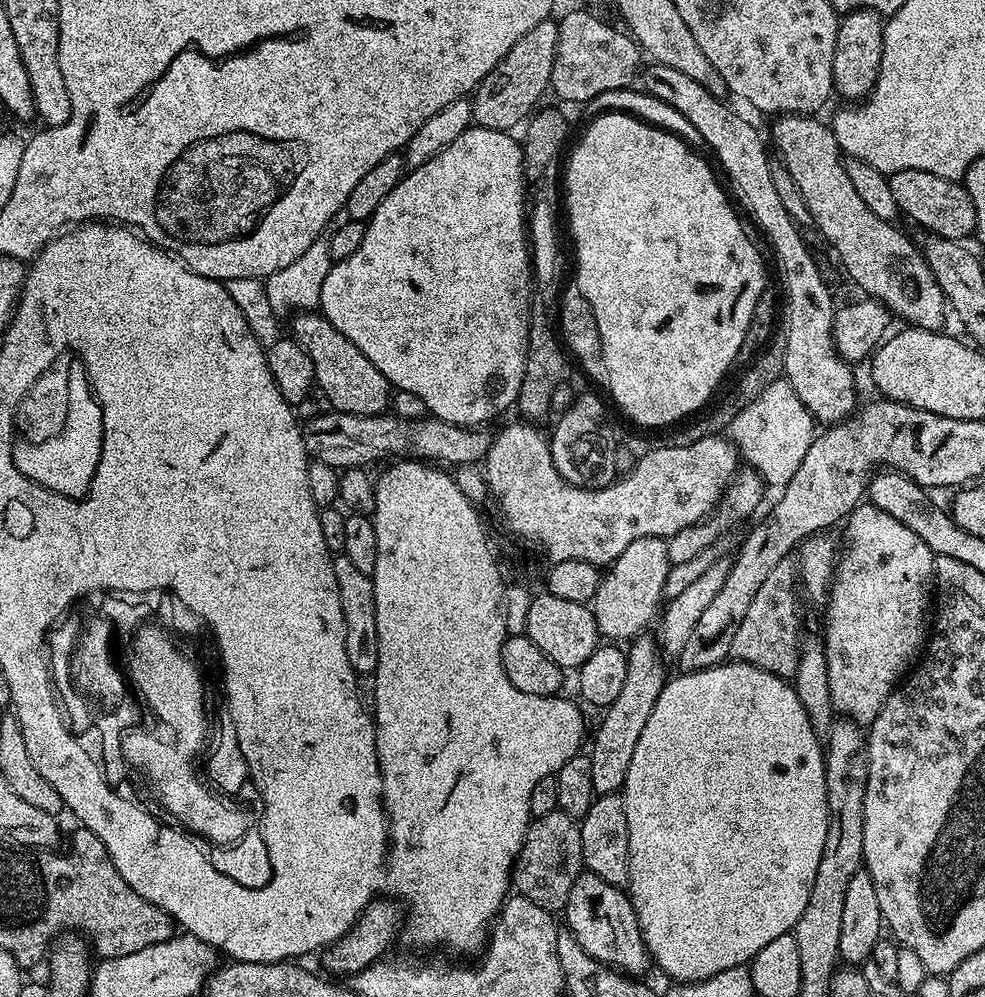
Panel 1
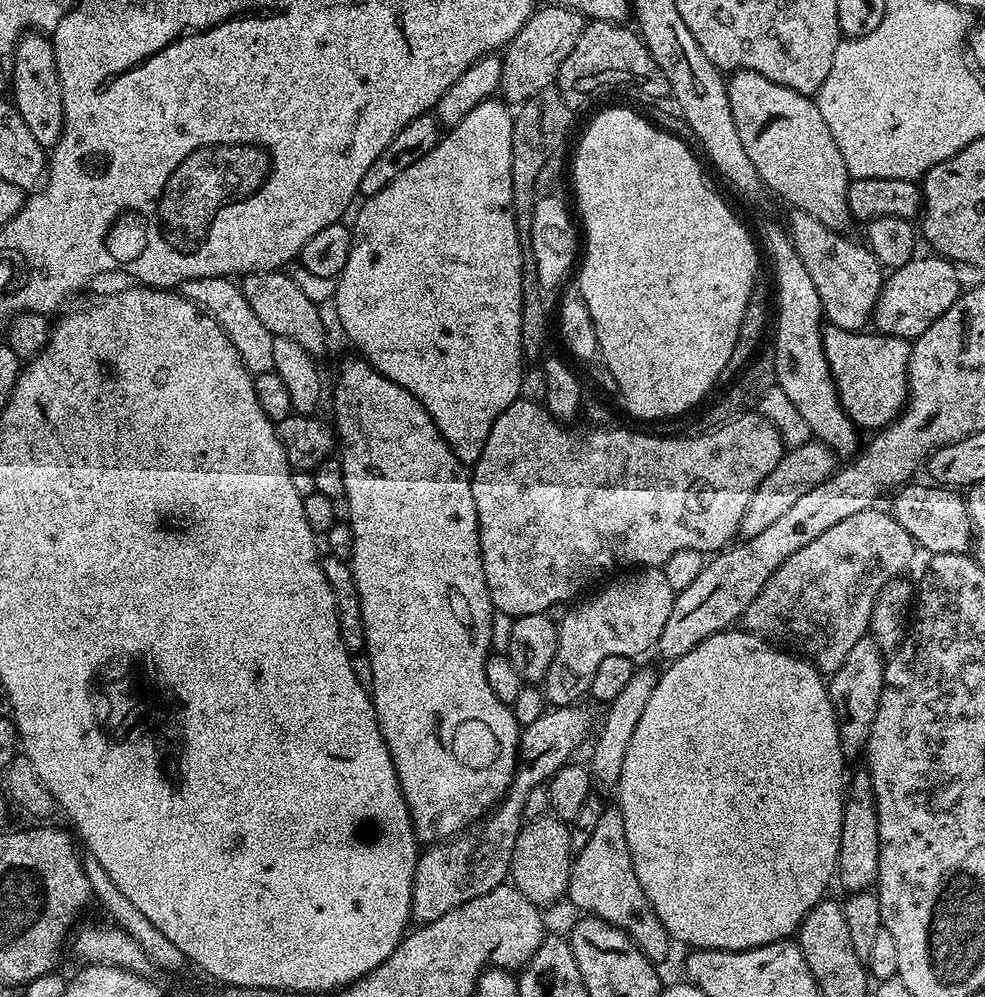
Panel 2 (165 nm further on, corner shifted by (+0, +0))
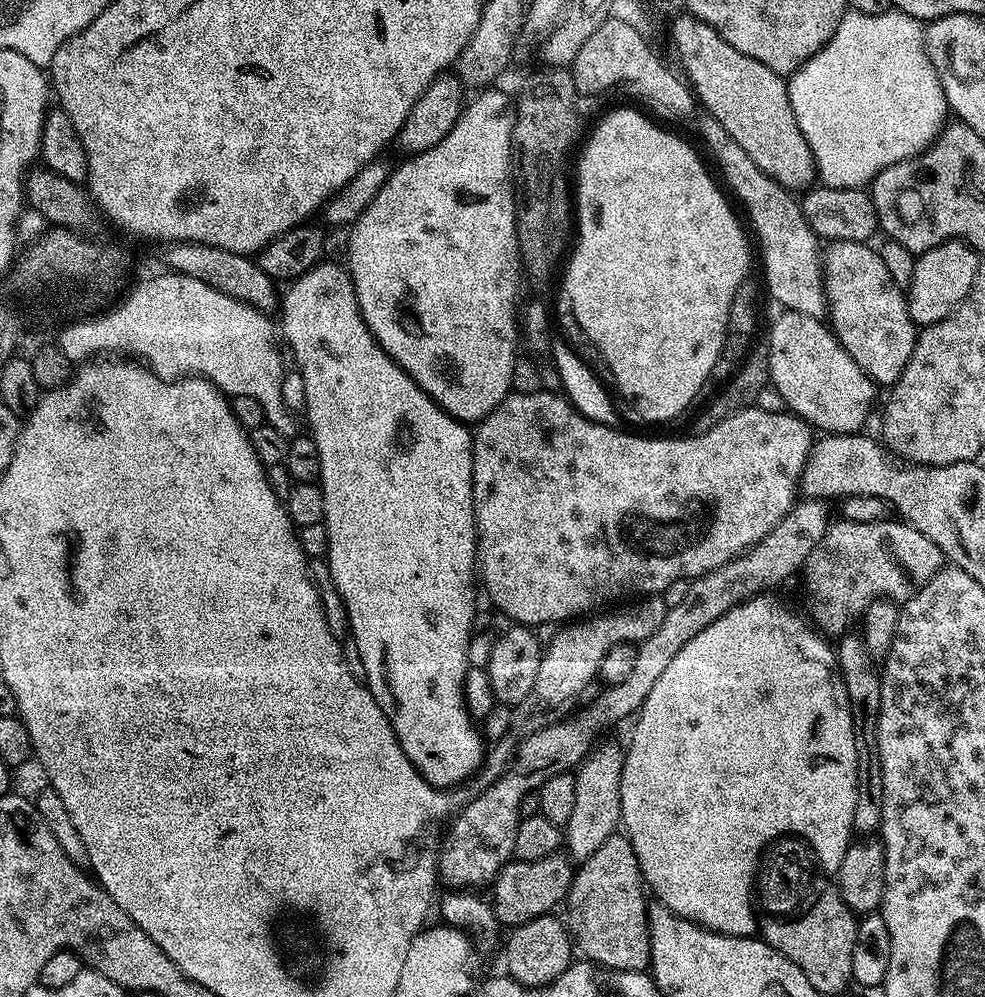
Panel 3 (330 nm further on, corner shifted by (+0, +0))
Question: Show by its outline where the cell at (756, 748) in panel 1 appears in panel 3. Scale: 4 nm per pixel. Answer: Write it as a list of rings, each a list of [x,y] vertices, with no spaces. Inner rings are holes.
[[[772,594],[752,596],[722,614],[722,618],[710,622],[706,630],[694,634],[694,638],[690,638],[690,642],[678,650],[674,662],[666,666],[662,678],[658,678],[654,690],[650,690],[646,702],[640,707],[634,720],[636,729],[632,732],[632,741],[626,744],[624,753],[620,819],[623,831],[638,858],[647,891],[683,920],[727,936],[753,935],[753,913],[746,906],[746,885],[752,876],[754,853],[774,830],[783,827],[807,830],[814,838],[816,852],[822,853],[824,864],[828,868],[839,868],[842,865],[843,856],[854,840],[852,823],[854,797],[858,795],[858,753],[854,751],[852,707],[846,694],[844,676],[840,673],[840,663],[836,660],[836,649],[803,615],[800,617],[798,613],[791,612],[774,597]]]

